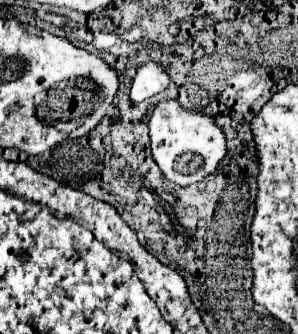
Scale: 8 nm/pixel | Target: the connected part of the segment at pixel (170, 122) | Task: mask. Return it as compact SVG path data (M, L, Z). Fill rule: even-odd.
M176 100L158 102L152 110L148 126L152 158L160 166L162 174L178 186L190 186L204 180L206 176L214 174L218 164L228 156L226 136L216 120L202 112L190 112Z

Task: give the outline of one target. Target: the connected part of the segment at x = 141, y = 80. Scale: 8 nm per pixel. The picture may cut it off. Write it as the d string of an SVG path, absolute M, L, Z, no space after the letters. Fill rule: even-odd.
M150 60L148 64L142 64L136 72L136 78L132 82L132 94L130 100L132 102L142 102L146 98L152 98L156 94L160 94L162 90L166 90L170 84L170 76L164 70L162 64Z

